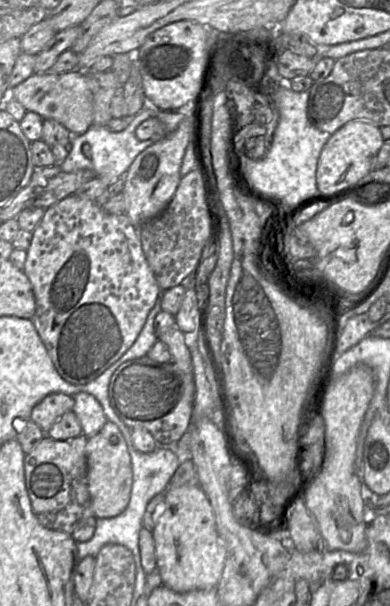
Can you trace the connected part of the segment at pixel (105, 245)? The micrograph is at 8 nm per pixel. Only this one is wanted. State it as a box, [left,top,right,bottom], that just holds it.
[23,194,163,385]

